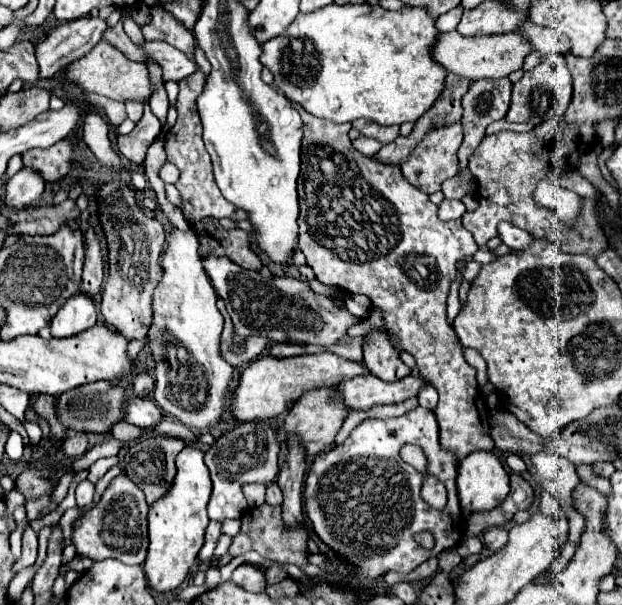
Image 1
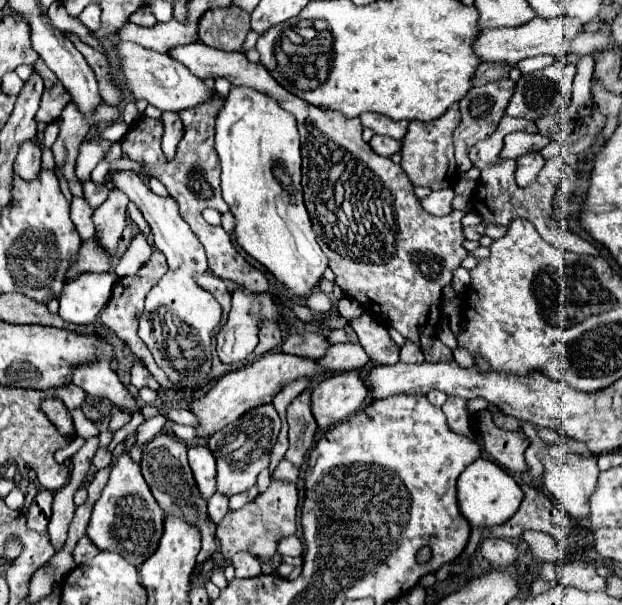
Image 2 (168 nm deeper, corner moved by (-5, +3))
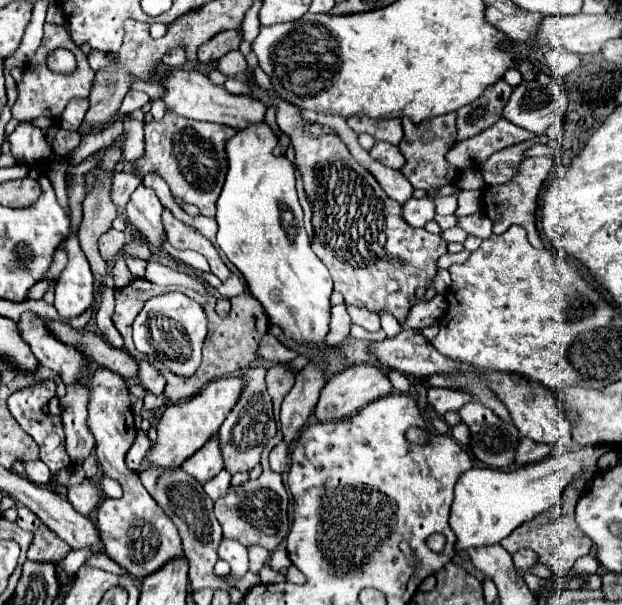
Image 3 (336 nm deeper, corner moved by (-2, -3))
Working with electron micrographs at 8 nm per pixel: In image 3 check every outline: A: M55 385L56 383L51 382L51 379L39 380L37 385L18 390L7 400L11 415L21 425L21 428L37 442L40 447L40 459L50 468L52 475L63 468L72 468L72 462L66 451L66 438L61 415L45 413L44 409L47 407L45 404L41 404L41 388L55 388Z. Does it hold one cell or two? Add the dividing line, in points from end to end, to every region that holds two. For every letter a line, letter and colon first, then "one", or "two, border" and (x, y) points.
A: one

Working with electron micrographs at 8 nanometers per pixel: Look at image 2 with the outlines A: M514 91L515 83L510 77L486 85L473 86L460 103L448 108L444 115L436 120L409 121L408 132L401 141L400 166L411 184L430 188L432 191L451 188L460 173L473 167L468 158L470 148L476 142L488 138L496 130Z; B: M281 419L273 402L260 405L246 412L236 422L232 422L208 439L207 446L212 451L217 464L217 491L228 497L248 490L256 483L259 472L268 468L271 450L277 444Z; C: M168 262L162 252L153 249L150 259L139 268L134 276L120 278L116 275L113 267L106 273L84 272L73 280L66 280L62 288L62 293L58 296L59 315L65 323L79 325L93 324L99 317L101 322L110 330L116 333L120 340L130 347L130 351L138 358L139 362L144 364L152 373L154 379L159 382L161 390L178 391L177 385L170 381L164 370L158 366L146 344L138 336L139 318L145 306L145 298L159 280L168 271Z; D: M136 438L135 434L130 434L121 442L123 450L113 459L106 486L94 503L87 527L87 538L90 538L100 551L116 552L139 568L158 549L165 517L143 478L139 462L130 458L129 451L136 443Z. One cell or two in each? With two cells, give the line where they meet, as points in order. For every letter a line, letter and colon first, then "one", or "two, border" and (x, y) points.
A: two, border (457, 105), (460, 120), (452, 131), (451, 139), (458, 174)
B: one
C: two, border (119, 279), (111, 288), (109, 300), (99, 316)
D: one

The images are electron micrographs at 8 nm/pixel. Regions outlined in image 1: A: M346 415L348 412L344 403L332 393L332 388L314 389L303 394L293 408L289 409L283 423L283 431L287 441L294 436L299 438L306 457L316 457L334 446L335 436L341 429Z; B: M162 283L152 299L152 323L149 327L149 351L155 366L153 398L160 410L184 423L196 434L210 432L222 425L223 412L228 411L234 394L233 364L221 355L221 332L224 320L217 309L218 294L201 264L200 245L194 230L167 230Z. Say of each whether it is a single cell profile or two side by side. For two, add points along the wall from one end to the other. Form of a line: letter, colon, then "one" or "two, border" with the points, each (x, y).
A: one
B: one

